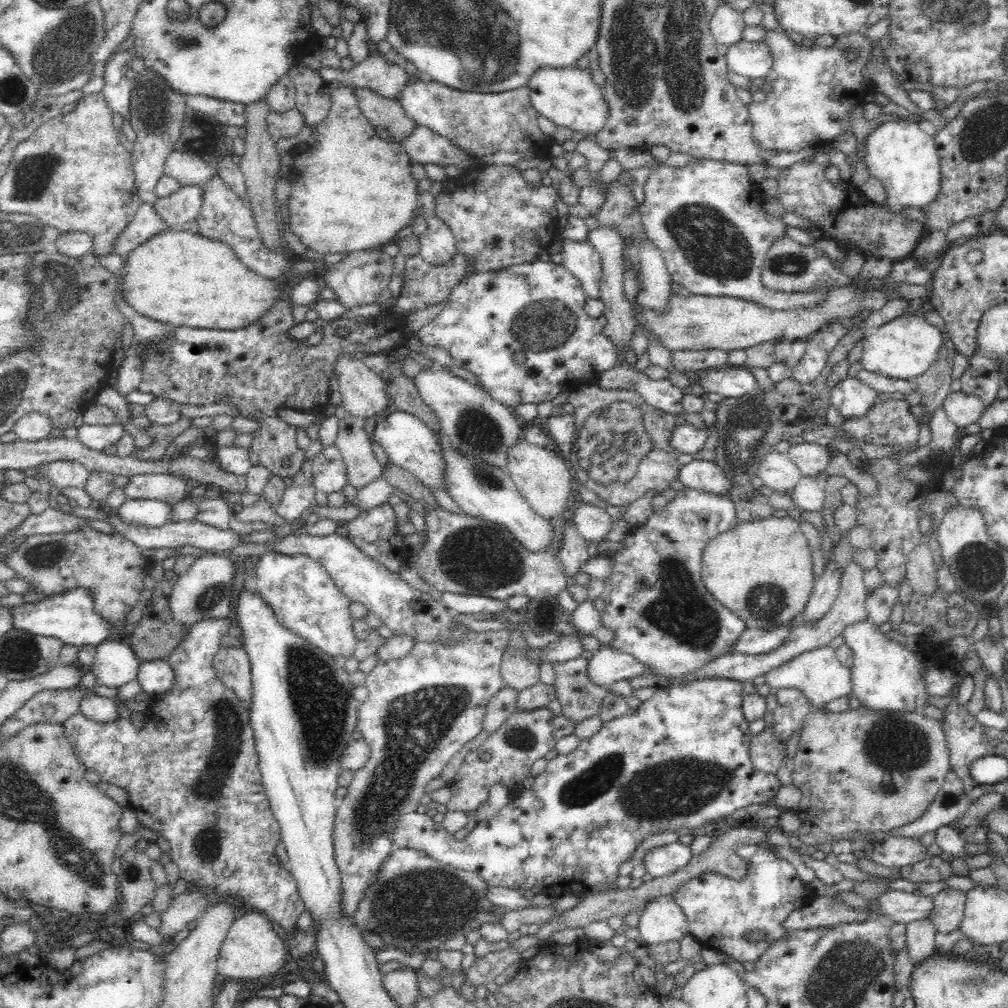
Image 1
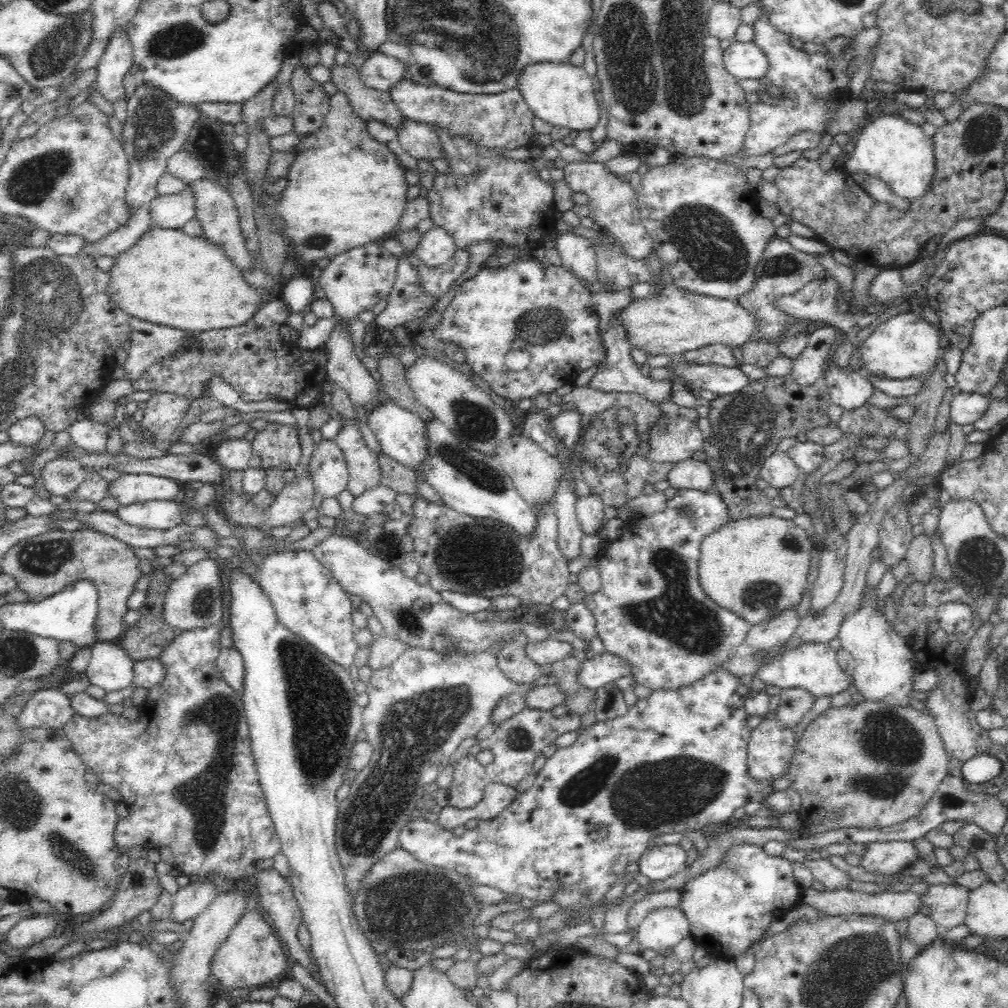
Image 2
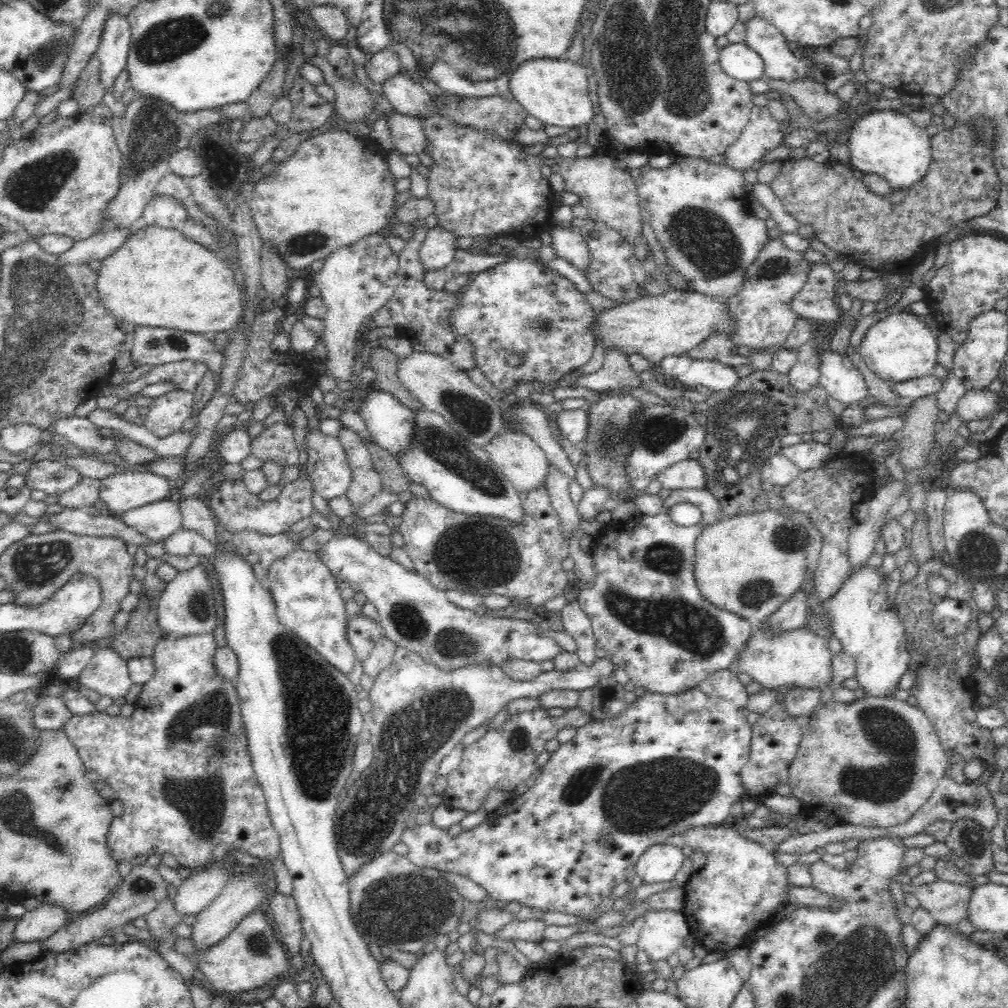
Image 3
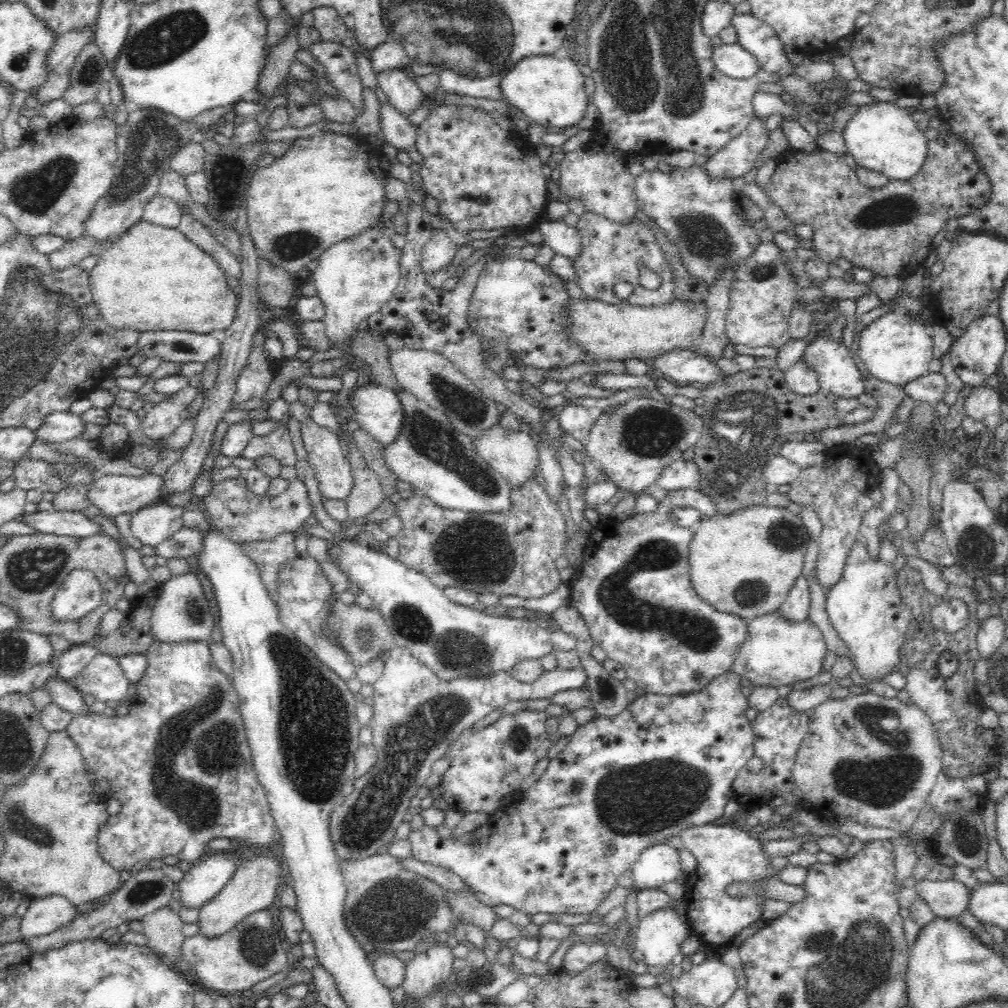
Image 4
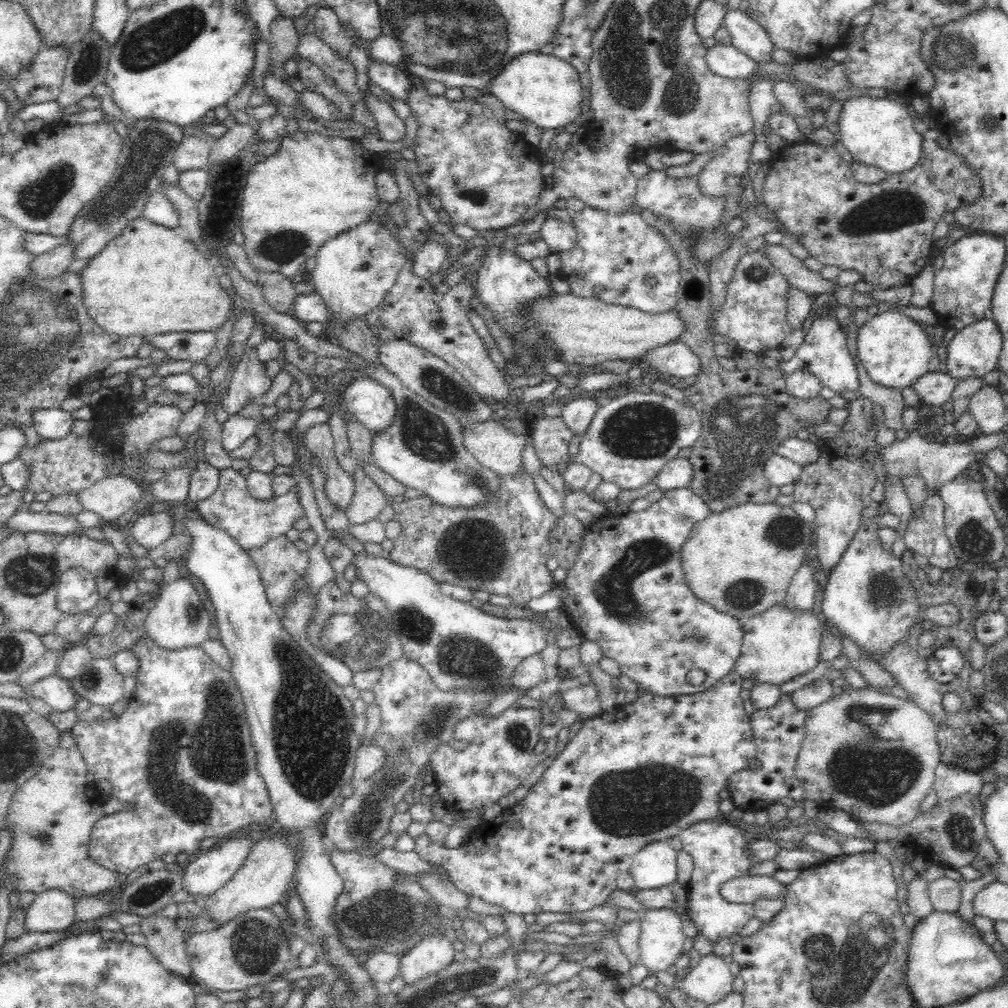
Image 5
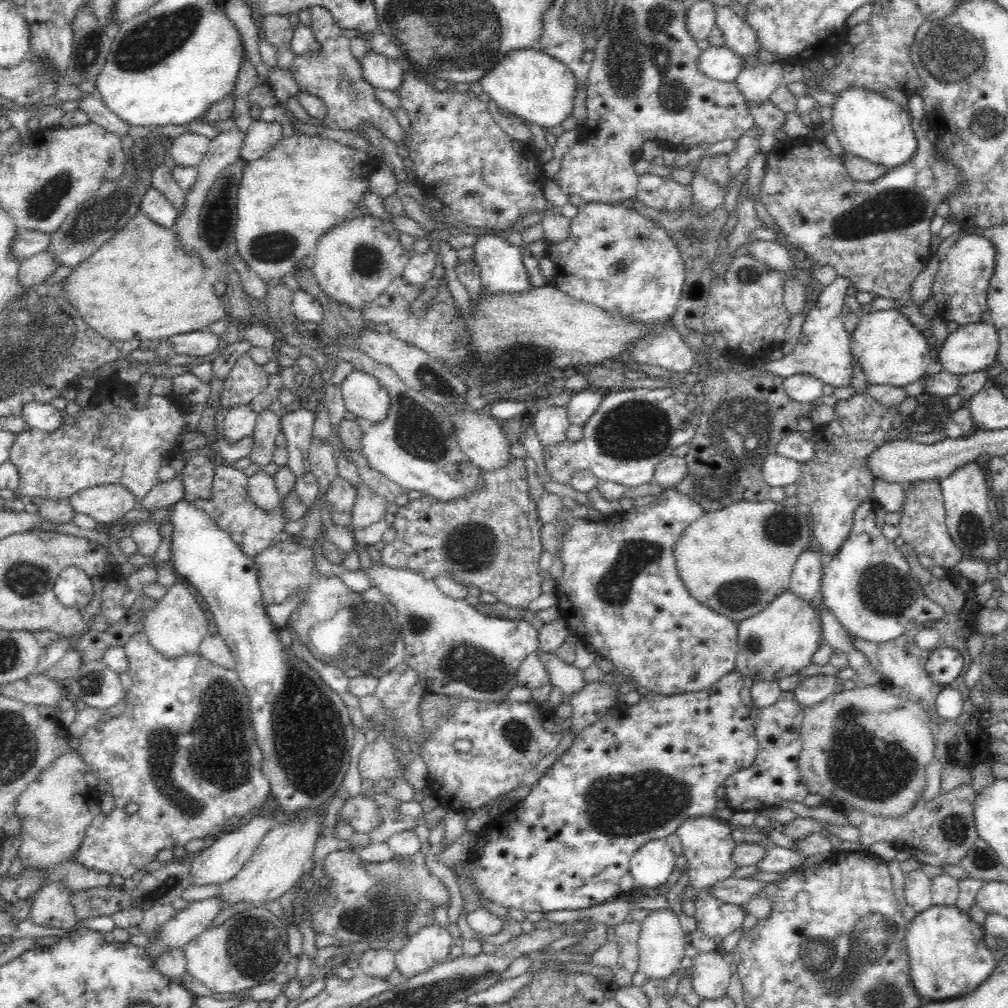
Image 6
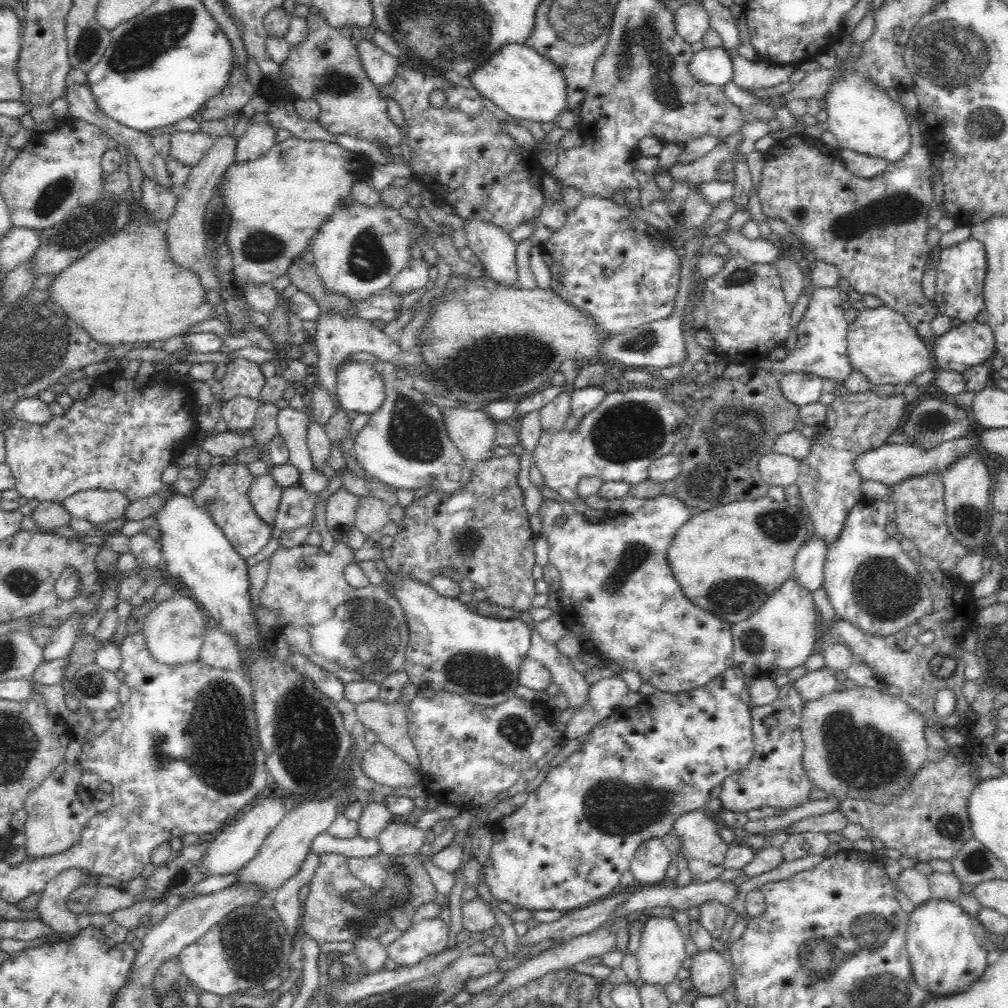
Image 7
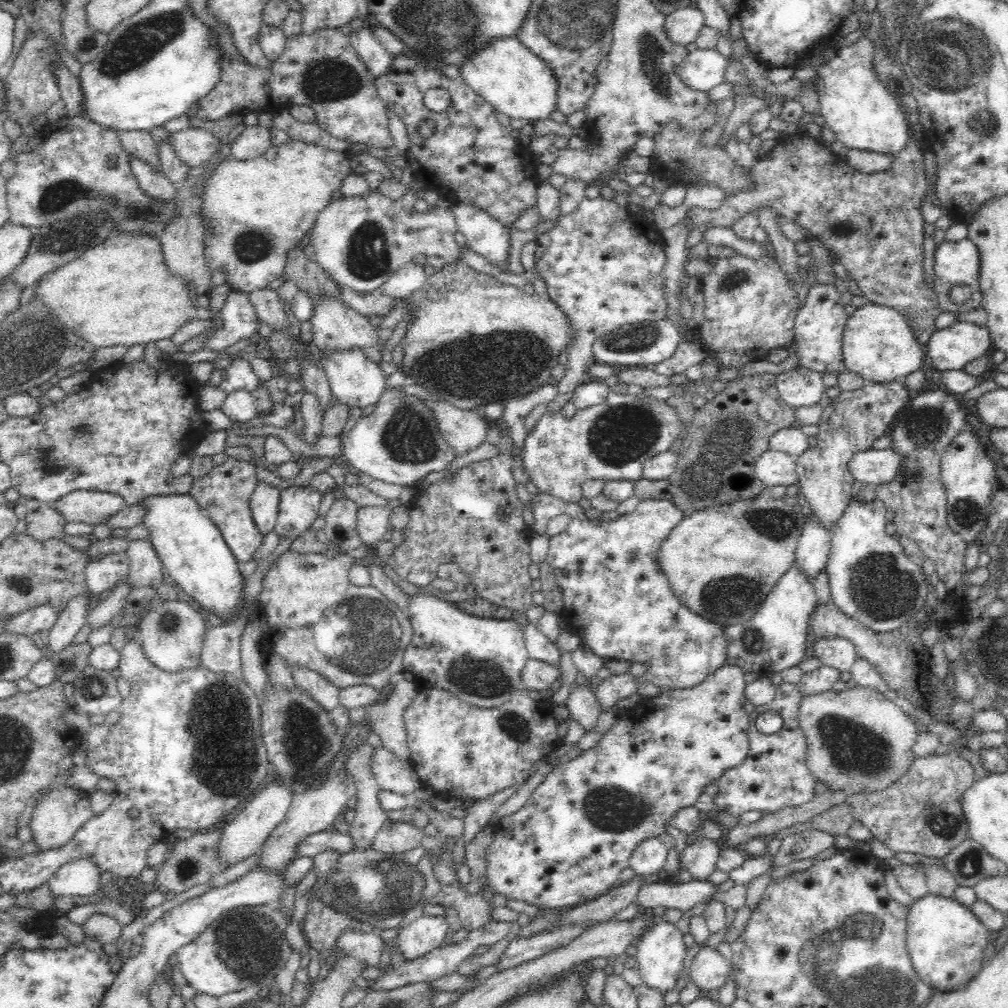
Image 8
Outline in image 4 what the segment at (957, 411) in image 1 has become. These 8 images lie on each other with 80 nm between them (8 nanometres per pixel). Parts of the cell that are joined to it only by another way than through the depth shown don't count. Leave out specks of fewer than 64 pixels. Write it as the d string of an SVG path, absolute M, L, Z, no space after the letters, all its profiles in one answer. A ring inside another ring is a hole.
M986 384L975 387L971 390L968 398L966 398L966 415L973 420L984 423L984 430L988 430L988 434L992 435L995 429L1002 424L1001 419L1001 399L994 387Z

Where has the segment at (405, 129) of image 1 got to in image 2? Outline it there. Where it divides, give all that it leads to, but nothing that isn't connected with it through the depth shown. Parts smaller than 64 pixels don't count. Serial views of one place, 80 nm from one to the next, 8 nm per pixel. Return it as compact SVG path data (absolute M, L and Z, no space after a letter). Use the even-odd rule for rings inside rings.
M332 66L330 82L336 85L340 93L346 95L348 103L356 116L365 121L379 120L392 128L402 124L404 115L398 110L392 97L387 92L380 92L363 83L359 70L352 66Z

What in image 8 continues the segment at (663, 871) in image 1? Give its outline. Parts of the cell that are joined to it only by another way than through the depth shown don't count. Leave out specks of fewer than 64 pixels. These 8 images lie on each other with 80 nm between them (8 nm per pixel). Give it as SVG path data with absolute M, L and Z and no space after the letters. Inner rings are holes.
M659 836L646 838L634 848L629 866L634 869L635 874L647 874L648 877L663 877L663 866L669 849Z

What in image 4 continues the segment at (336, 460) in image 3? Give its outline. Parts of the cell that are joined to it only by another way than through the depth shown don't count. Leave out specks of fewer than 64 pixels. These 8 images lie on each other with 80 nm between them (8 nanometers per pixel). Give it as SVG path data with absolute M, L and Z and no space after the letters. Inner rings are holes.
M299 400L289 406L290 416L296 418L301 424L301 434L303 444L307 450L310 464L315 472L315 479L318 480L319 490L326 498L330 500L343 500L346 502L353 485L353 476L351 473L351 463L346 460L346 453L342 452L340 441L336 434L328 430L325 426L320 426L312 419L310 414Z

